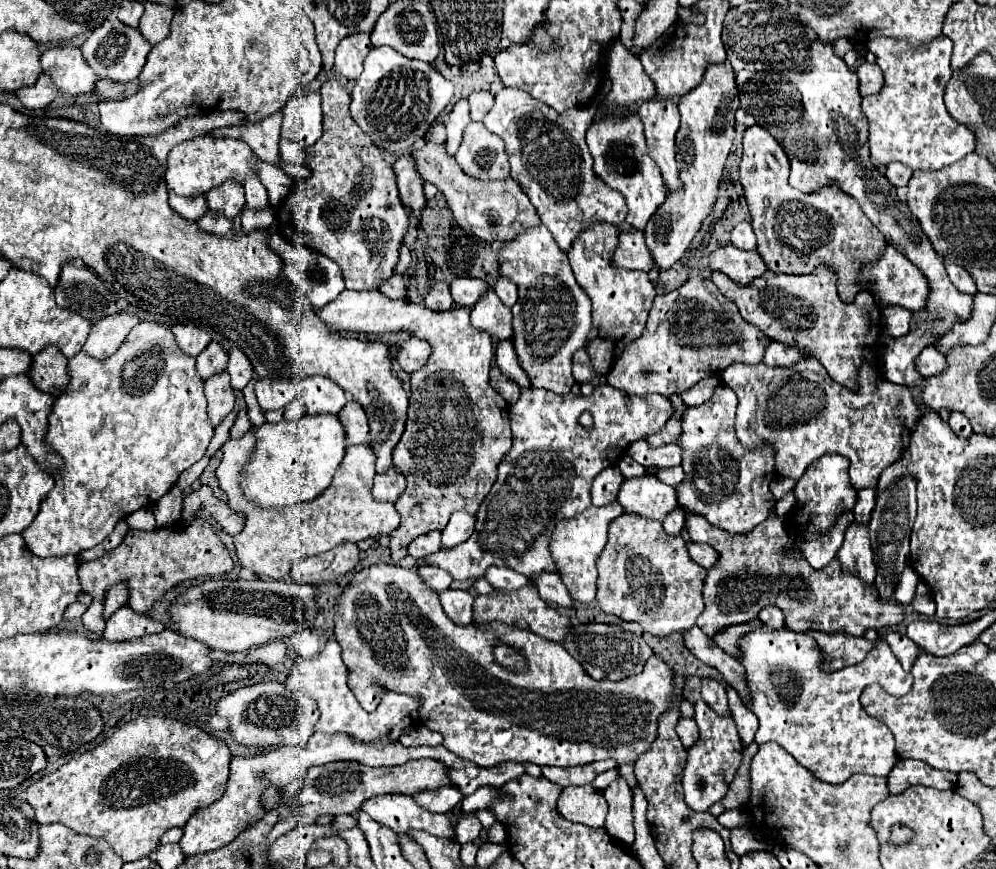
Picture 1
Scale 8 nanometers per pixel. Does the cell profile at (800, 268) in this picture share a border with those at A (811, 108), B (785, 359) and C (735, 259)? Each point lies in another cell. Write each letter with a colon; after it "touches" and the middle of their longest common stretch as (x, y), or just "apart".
A: touches (859, 206)
B: apart
C: touches (762, 259)

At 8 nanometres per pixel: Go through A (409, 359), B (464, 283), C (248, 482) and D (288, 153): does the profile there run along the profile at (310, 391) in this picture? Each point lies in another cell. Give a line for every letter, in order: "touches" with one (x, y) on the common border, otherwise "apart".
A: apart
B: apart
C: touches (321, 413)
D: apart

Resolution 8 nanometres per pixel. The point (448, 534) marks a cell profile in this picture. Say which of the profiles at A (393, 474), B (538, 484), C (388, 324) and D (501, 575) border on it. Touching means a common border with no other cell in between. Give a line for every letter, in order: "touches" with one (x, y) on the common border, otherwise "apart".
A: apart
B: touches (464, 540)
C: touches (454, 512)
D: apart

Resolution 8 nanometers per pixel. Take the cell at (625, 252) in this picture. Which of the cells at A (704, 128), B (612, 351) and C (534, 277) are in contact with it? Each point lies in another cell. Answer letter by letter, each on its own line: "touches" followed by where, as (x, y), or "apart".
A: touches (648, 249)
B: touches (622, 266)
C: apart

